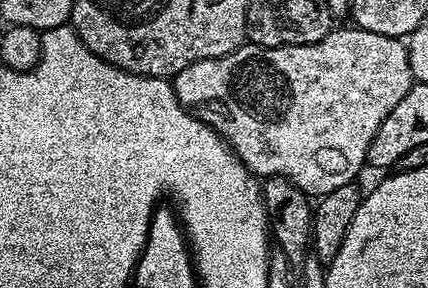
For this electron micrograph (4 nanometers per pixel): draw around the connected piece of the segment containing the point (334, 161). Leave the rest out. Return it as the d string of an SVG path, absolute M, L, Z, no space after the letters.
M349 28L350 30L331 29L319 42L309 42L303 46L255 46L243 44L238 49L226 54L222 58L205 58L199 62L188 64L172 78L174 95L180 105L192 118L198 119L203 126L217 134L235 158L250 171L251 175L260 176L259 179L285 178L295 189L301 190L306 196L321 196L332 192L341 186L351 185L354 177L361 175L364 170L367 148L374 139L380 124L386 114L398 103L404 91L411 85L409 69L406 65L406 51L403 43L397 38L384 38L380 34L373 34L367 30Z

